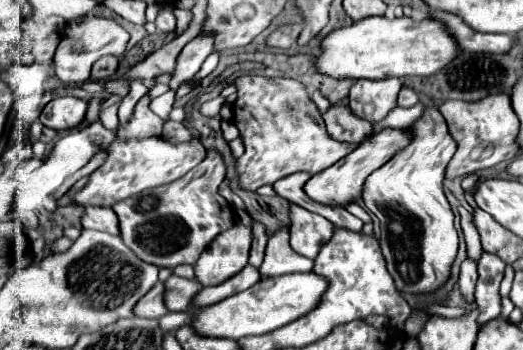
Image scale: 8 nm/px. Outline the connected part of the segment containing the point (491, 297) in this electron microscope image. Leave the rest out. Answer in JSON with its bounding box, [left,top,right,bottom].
[475,253,505,325]

